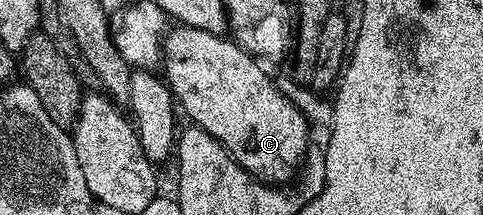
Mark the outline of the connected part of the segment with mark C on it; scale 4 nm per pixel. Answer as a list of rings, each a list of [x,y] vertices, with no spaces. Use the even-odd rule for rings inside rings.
[[[183,25],[173,28],[162,39],[162,75],[172,90],[179,110],[183,114],[185,111],[195,126],[217,139],[236,164],[246,168],[261,183],[291,184],[297,178],[302,160],[308,153],[308,118],[281,93],[274,79],[272,83],[271,77],[256,64],[259,62],[239,43],[224,35],[206,33],[202,29]]]

